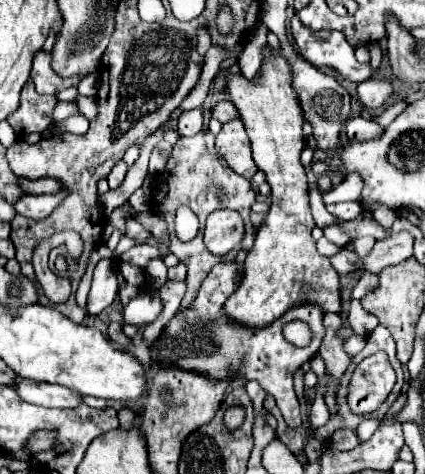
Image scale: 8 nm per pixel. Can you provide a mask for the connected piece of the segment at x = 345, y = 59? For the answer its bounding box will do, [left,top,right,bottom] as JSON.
[291,17,377,83]

